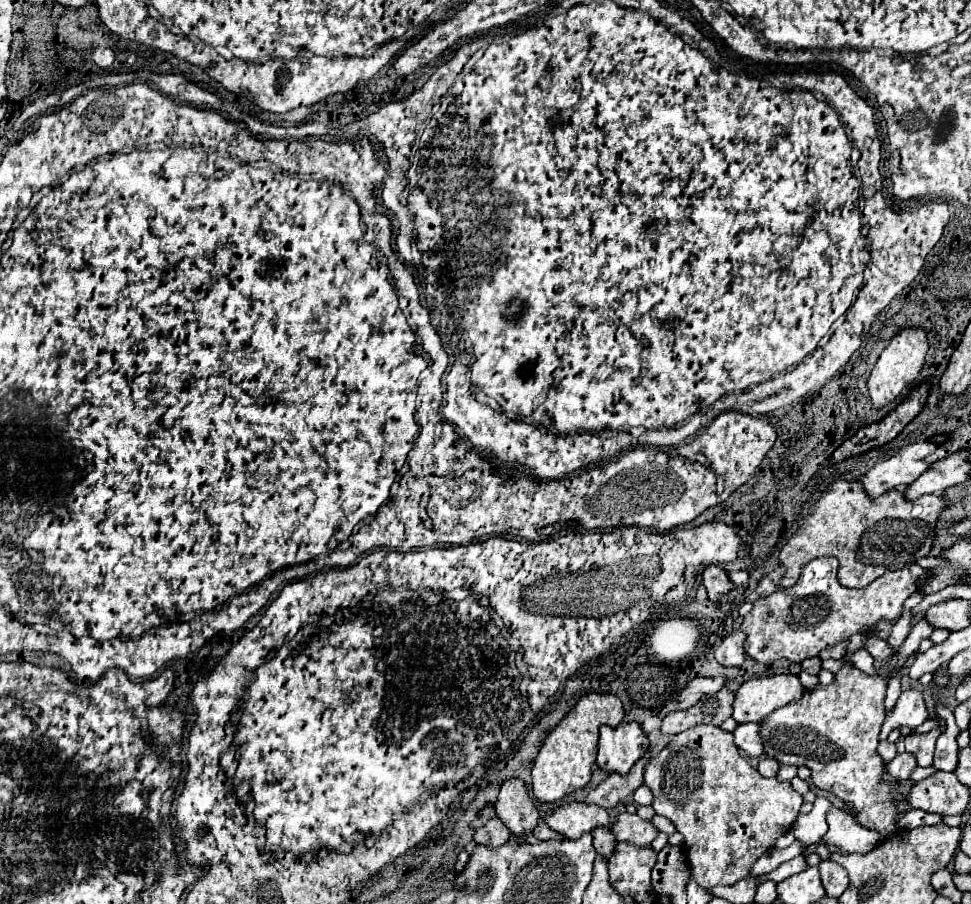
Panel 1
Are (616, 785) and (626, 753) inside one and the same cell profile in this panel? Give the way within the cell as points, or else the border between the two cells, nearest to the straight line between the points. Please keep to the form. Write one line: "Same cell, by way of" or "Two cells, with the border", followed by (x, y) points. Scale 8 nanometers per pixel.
Two cells, with the border (610, 775), (617, 773), (621, 776), (626, 776), (627, 774), (630, 774), (631, 768), (638, 761), (642, 761), (642, 759), (646, 757)

